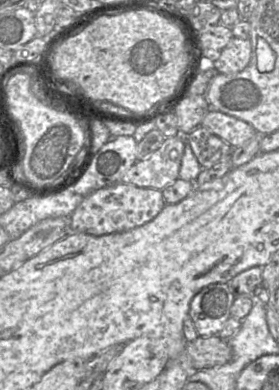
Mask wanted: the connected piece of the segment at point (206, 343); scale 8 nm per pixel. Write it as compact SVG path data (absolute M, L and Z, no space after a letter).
M218 335L201 337L188 342L185 351L192 365L192 371L221 366L228 363L233 356L227 340Z

